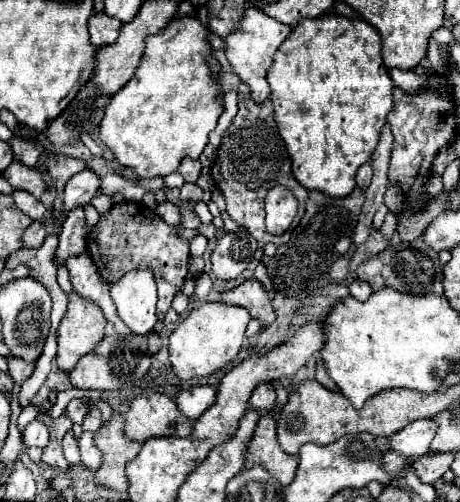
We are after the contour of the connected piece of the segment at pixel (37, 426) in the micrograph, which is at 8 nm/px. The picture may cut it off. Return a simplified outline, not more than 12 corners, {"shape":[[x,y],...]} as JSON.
{"shape":[[29,422],[21,434],[23,444],[45,448],[49,442],[47,426]]}

